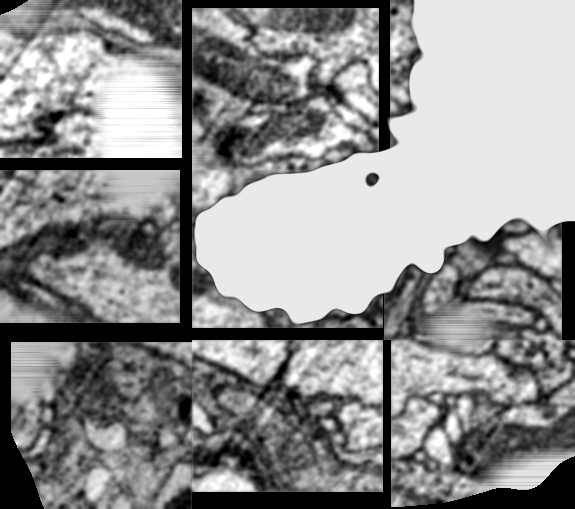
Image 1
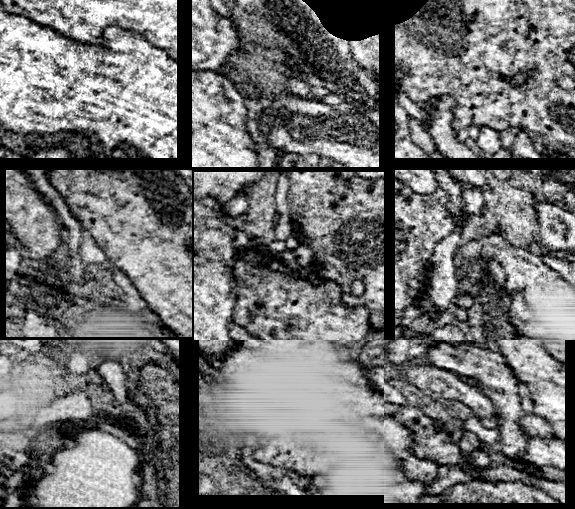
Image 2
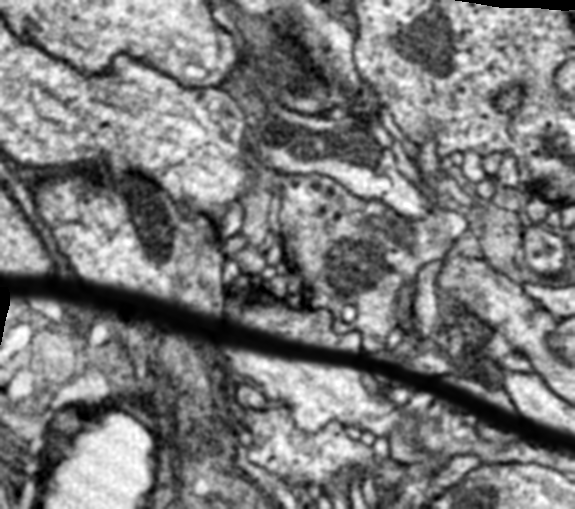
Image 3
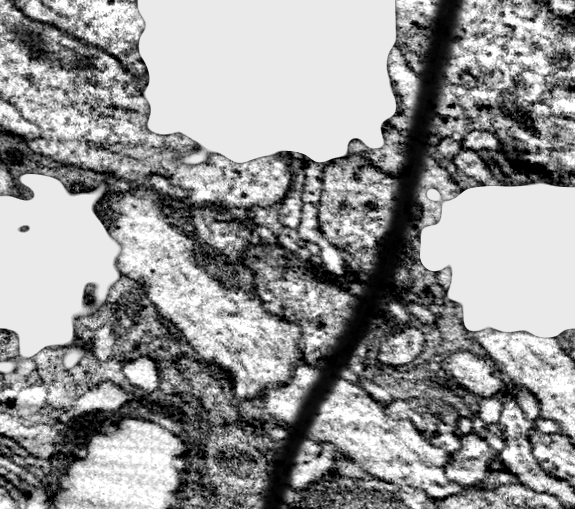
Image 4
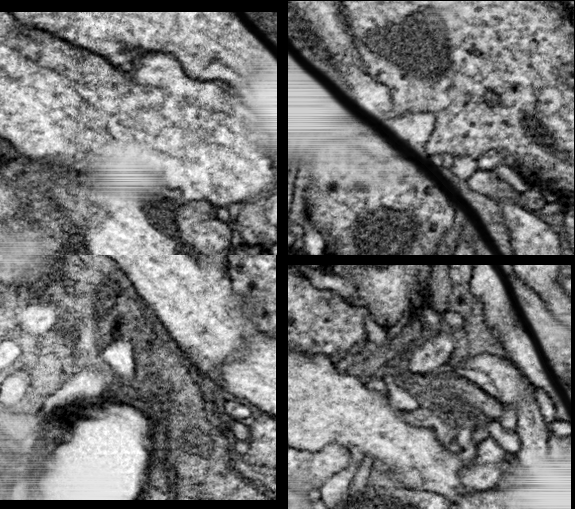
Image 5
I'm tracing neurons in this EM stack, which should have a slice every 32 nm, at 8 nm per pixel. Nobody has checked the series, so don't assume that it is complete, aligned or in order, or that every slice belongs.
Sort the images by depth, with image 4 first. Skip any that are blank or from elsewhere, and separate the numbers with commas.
4, 5, 1, 2, 3

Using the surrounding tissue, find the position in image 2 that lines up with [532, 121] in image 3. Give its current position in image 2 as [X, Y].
[546, 97]

